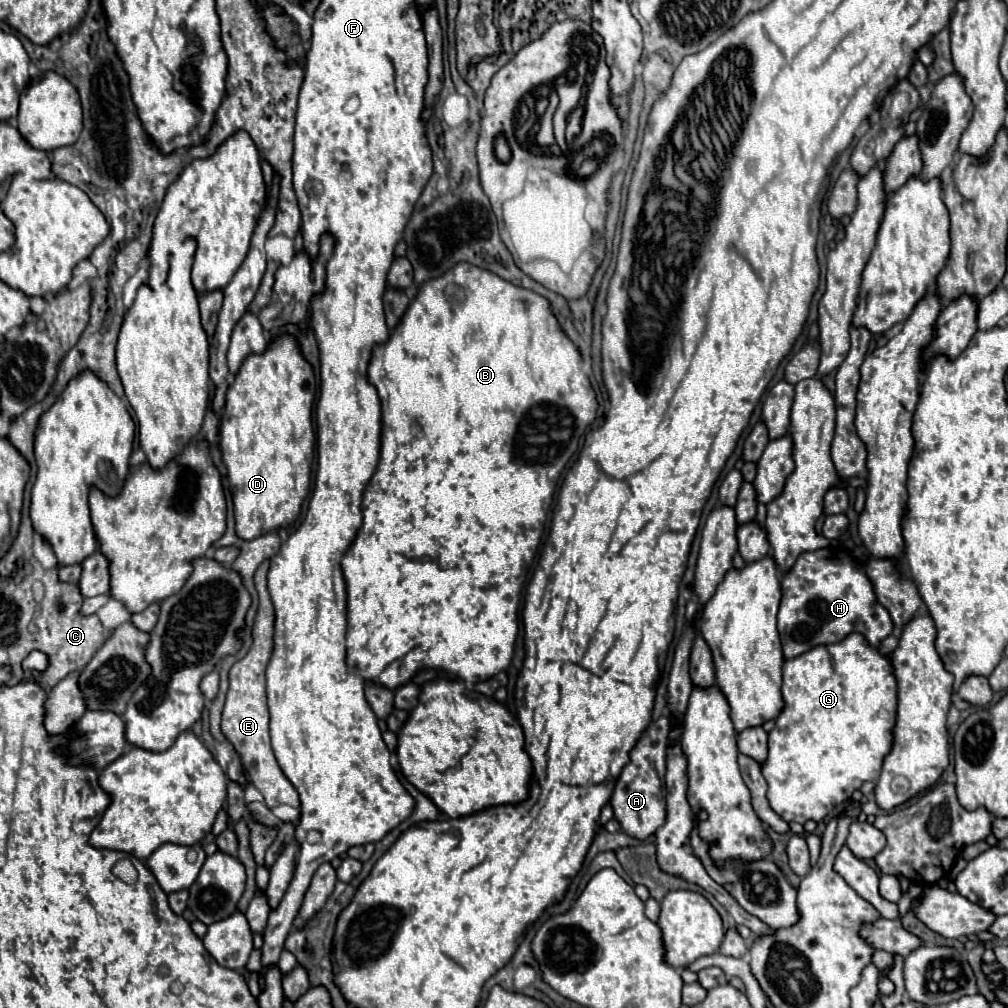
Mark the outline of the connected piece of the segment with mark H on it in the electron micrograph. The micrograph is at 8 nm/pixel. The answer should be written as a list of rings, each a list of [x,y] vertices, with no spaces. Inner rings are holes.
[[[831,548],[805,552],[781,578],[783,598],[779,606],[779,634],[785,660],[795,658],[815,646],[835,644],[849,634],[861,634],[877,648],[893,630],[889,612],[877,602],[863,564],[849,554],[835,554]]]

